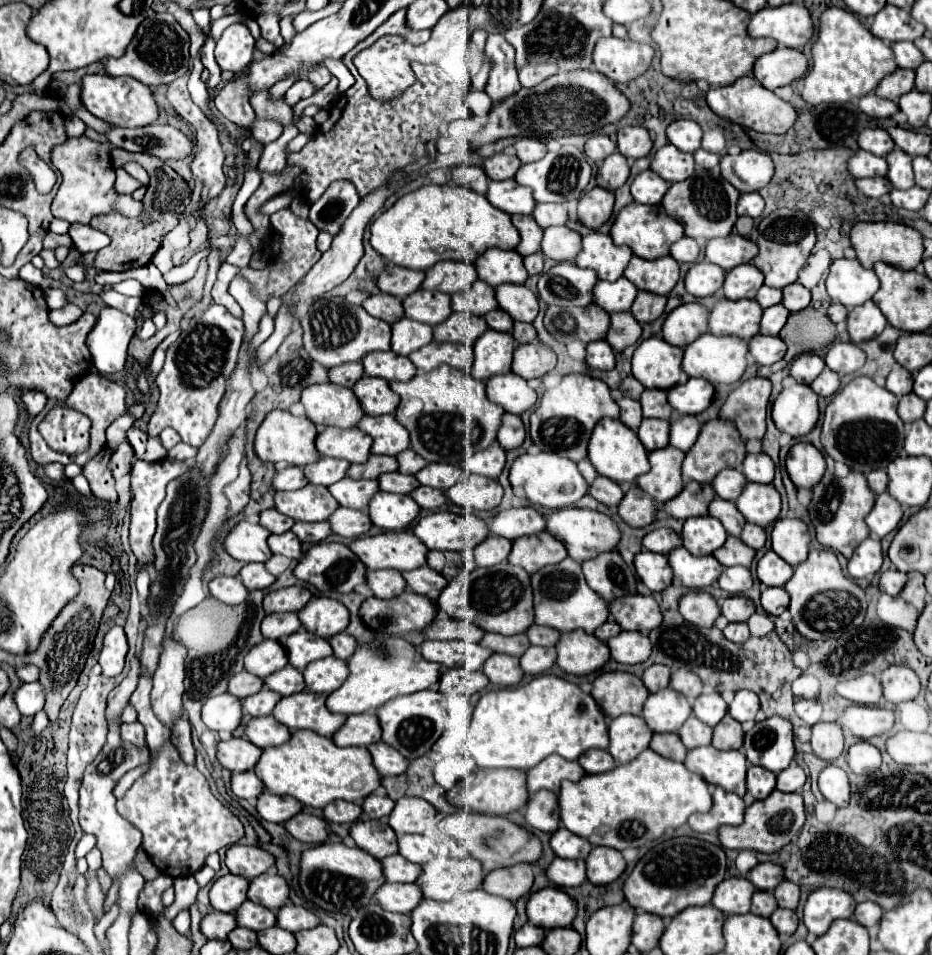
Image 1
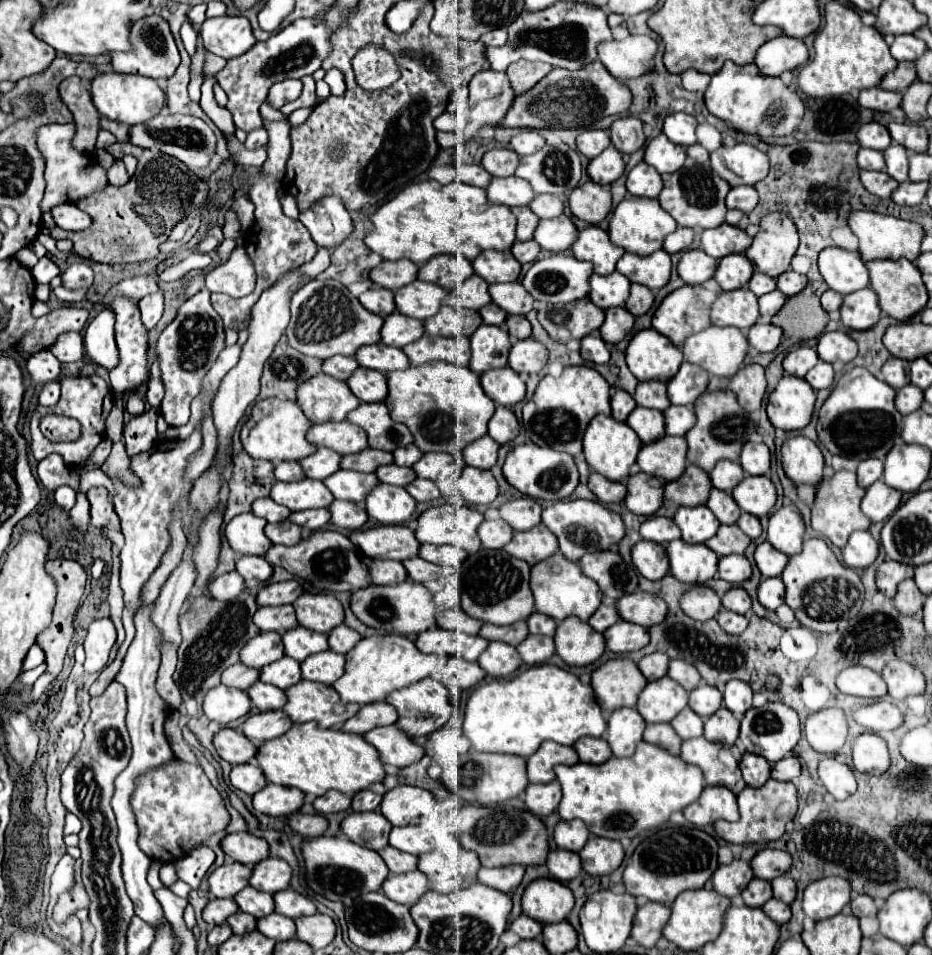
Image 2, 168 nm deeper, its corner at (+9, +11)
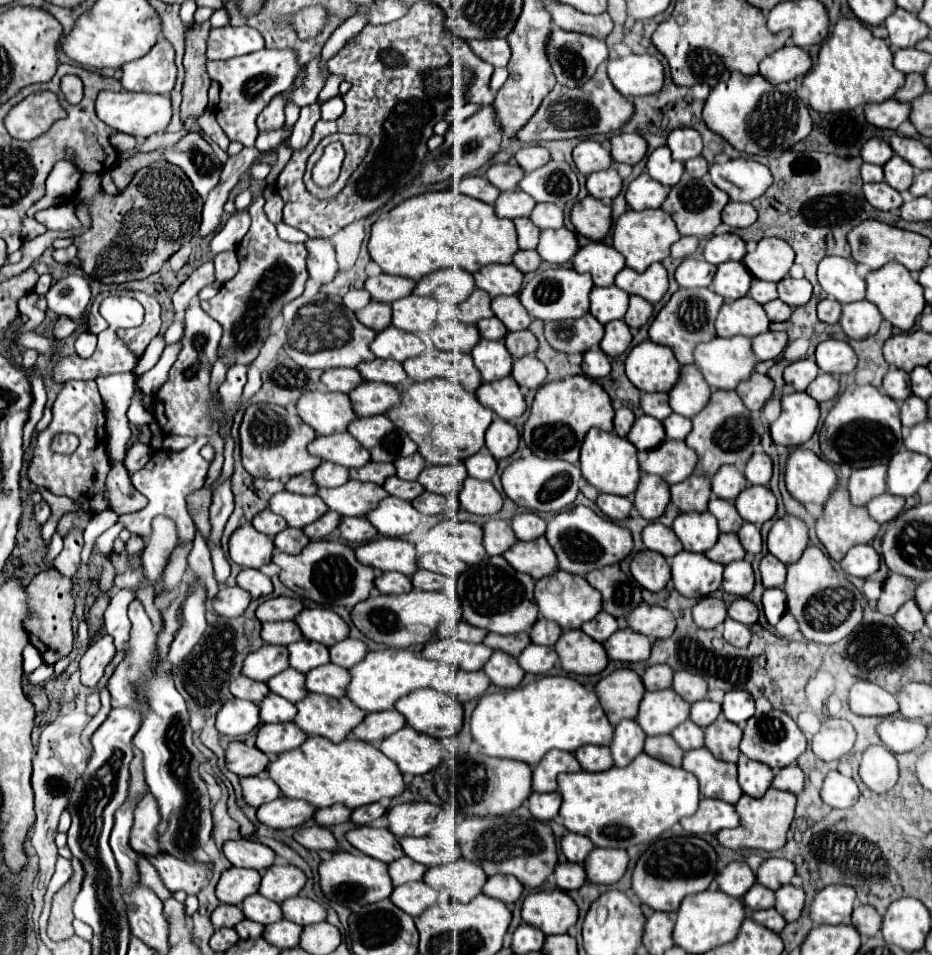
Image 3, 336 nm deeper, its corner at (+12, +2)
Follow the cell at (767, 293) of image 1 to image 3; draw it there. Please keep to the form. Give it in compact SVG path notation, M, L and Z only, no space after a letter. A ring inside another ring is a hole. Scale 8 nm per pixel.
M753 278L749 296L755 302L759 302L759 304L767 304L767 302L771 302L771 300L777 298L777 284L773 284L773 282L761 282L761 280Z

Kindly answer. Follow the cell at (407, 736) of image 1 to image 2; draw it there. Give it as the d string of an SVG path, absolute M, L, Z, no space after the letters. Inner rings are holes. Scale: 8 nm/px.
M426 677L426 679L422 679L422 681L414 683L414 685L408 685L408 687L404 687L404 689L392 691L392 693L386 697L386 701L392 703L392 705L396 707L396 711L398 711L398 721L396 721L396 725L398 725L402 731L406 731L408 735L412 735L412 737L430 735L430 733L438 731L438 729L450 719L450 715L452 715L450 691L448 691L442 683L438 683L438 681L430 679L430 677Z

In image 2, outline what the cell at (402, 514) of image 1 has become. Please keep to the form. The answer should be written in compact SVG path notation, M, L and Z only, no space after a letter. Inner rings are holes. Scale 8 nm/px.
M380 483L364 501L366 511L380 525L406 523L416 511L416 501L404 487Z

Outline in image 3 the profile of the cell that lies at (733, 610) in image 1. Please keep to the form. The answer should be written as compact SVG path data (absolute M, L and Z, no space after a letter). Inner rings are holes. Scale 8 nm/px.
M737 598L737 600L733 600L733 604L729 606L729 618L733 618L733 620L737 620L737 622L741 622L741 624L747 624L747 626L751 626L751 624L755 624L757 622L757 606L751 602L751 600L747 600L747 598Z

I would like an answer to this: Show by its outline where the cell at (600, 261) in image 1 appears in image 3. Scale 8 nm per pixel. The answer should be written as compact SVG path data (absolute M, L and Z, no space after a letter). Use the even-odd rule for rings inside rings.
M589 242L577 250L573 268L577 272L591 274L595 286L611 286L615 274L625 268L625 258L613 246L603 242Z

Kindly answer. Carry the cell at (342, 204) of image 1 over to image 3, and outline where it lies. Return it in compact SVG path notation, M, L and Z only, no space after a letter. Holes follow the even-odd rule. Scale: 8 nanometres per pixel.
M309 238L305 242L305 248L309 252L307 256L307 270L309 276L321 284L331 282L337 274L337 258L335 248L329 238Z

